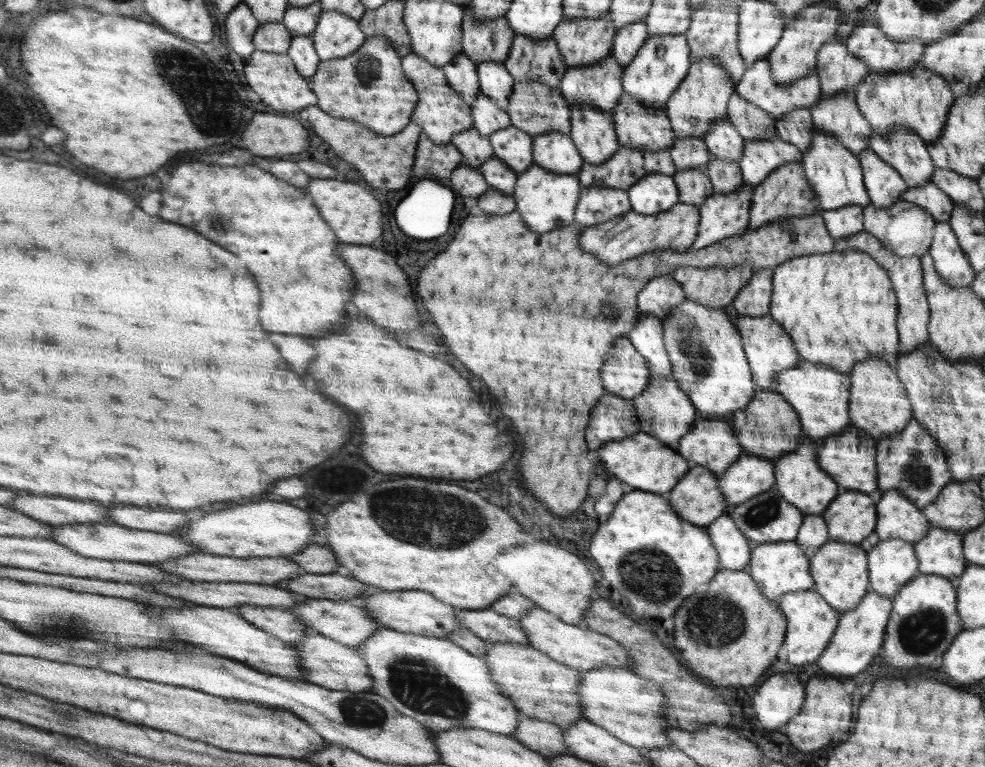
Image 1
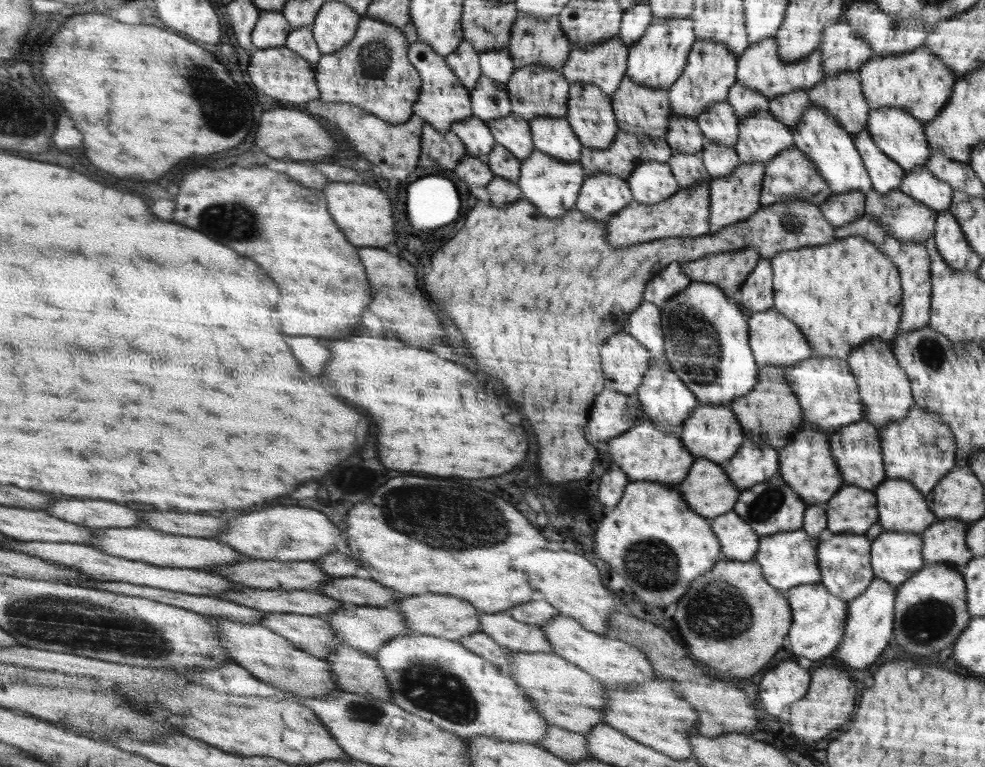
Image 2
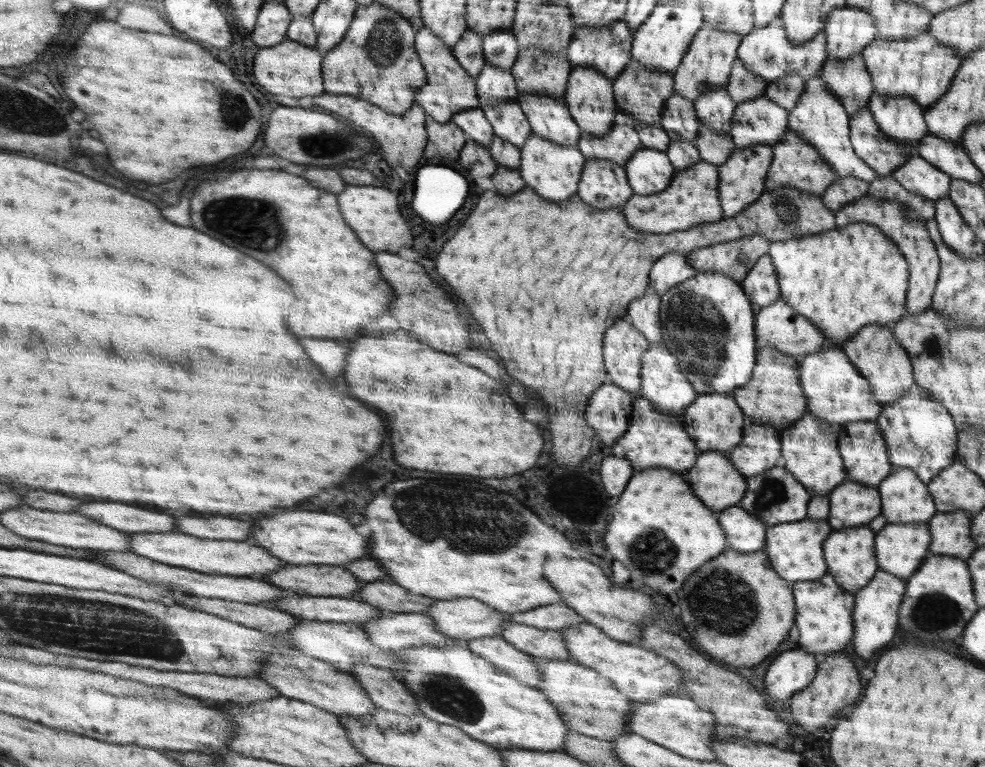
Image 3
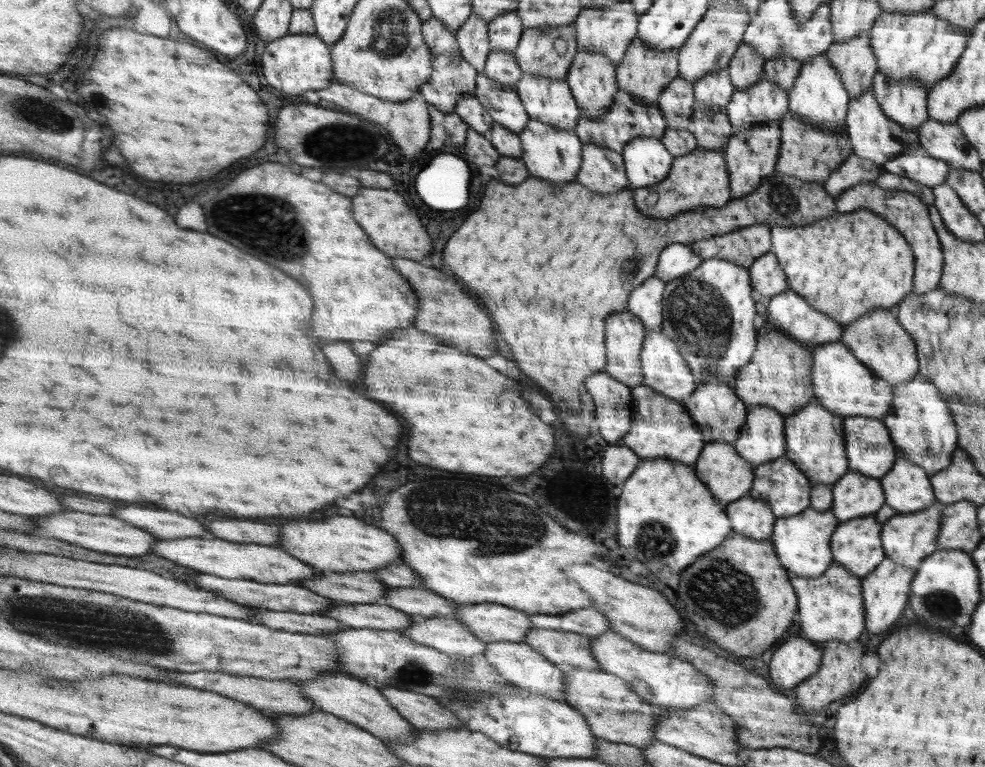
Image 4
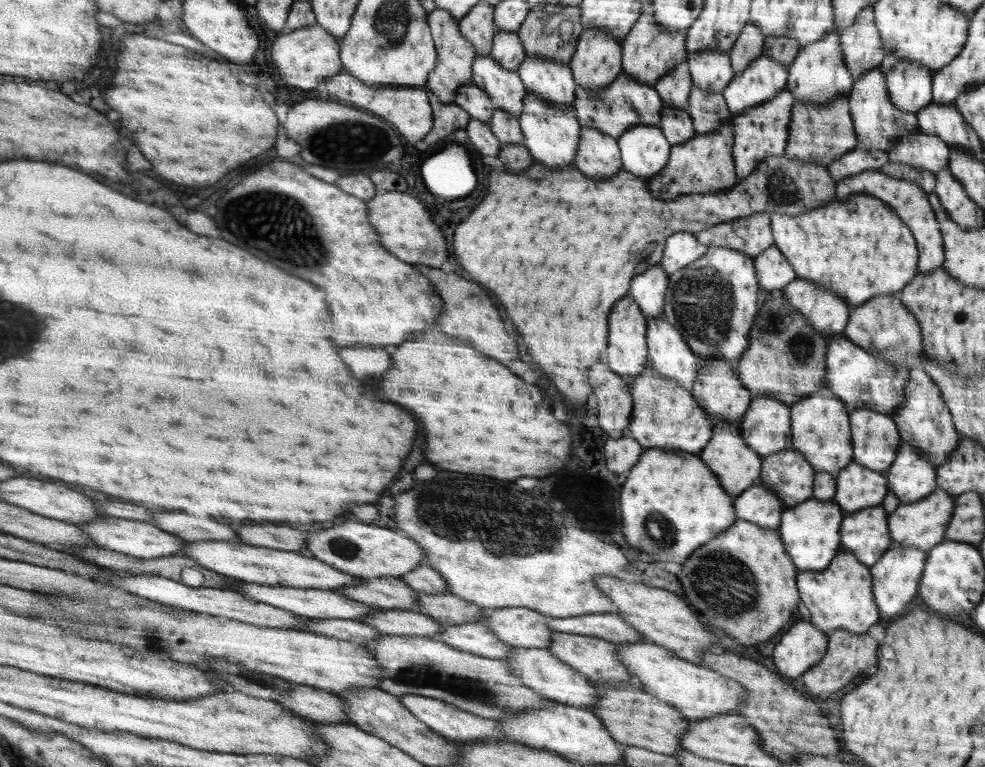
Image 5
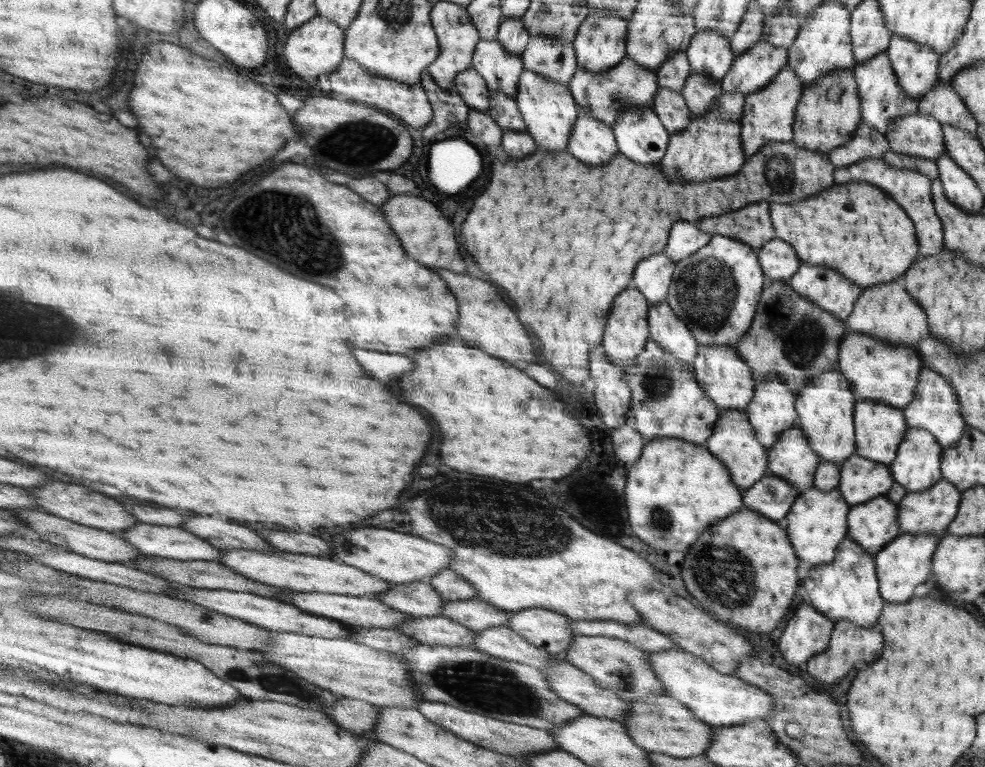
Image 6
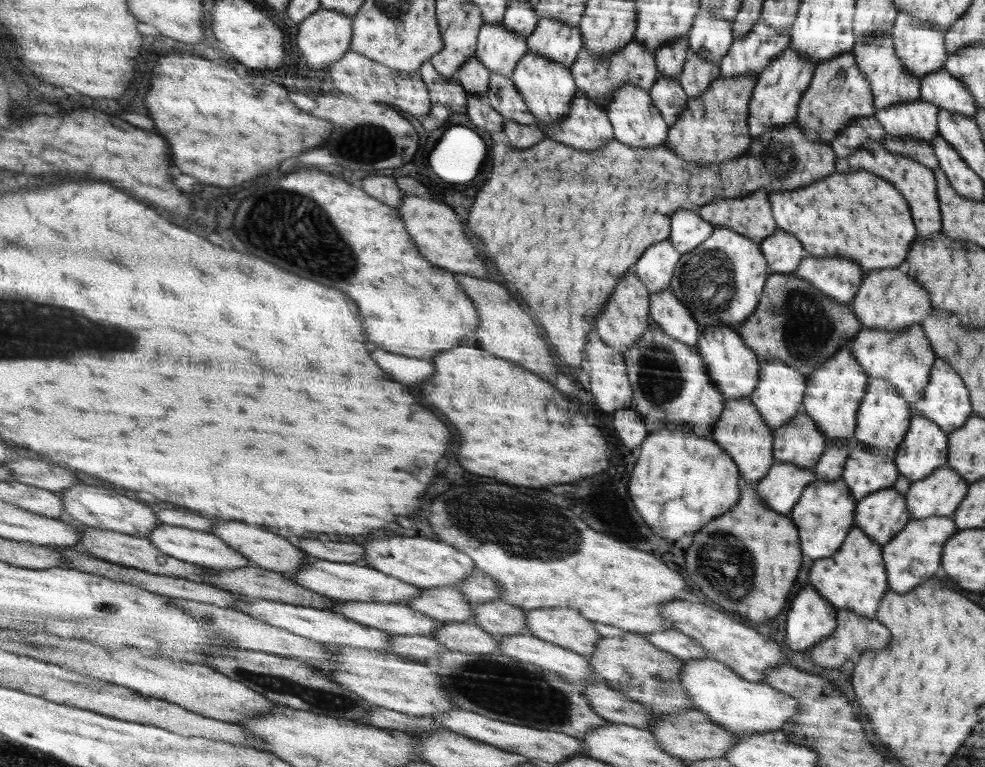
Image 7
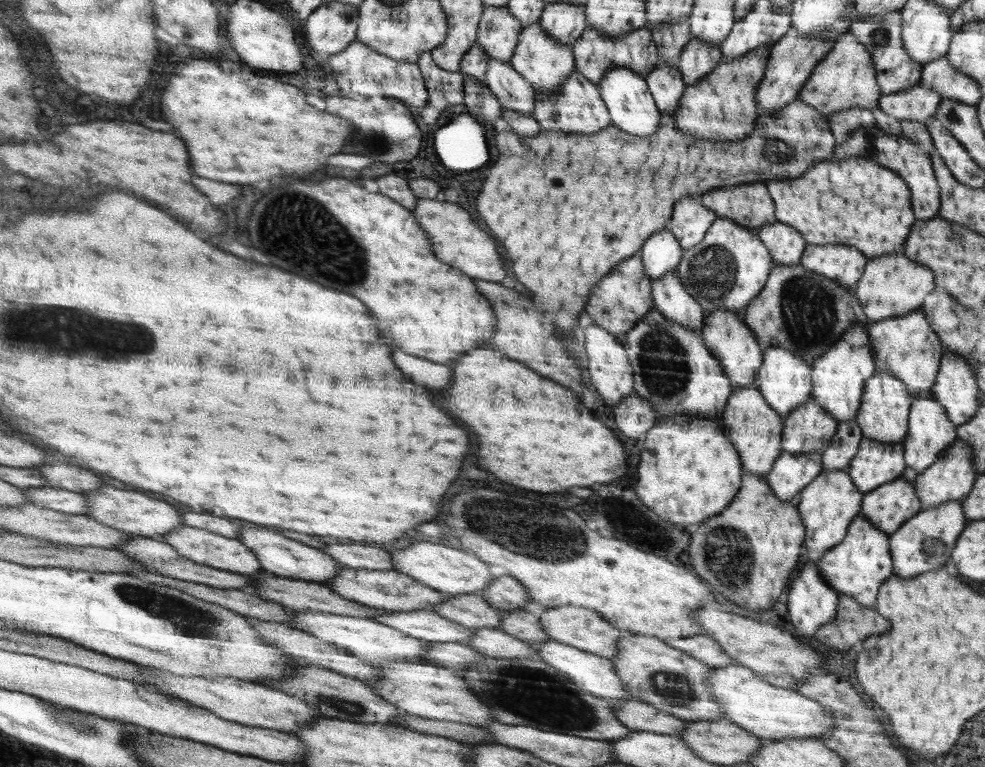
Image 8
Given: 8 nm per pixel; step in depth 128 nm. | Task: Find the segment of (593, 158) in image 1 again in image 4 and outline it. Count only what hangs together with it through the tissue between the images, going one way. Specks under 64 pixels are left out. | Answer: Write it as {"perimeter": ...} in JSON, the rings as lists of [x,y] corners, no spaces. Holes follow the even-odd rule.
{"perimeter":[[[598,51],[578,52],[568,81],[580,113],[590,118],[603,117],[619,89],[615,63]]]}

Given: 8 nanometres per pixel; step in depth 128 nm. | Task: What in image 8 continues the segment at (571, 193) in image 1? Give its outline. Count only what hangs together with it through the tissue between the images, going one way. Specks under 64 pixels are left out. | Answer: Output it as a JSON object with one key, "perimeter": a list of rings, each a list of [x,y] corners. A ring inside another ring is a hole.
{"perimeter":[[[539,20],[533,22],[530,26],[525,26],[520,31],[518,44],[511,56],[510,63],[529,80],[535,94],[553,95],[557,93],[569,74],[576,70],[576,58],[573,49],[551,37],[543,29]]]}

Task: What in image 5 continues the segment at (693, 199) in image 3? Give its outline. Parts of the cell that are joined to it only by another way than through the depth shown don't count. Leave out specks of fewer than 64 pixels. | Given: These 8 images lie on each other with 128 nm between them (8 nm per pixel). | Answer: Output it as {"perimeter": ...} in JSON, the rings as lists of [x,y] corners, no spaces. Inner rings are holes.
{"perimeter":[[[733,117],[727,124],[720,125],[712,134],[698,134],[692,136],[688,142],[672,147],[668,166],[661,173],[656,173],[649,181],[652,188],[650,194],[656,200],[674,200],[682,194],[720,194],[720,192],[732,189],[737,184],[737,168],[734,166],[732,130]]]}

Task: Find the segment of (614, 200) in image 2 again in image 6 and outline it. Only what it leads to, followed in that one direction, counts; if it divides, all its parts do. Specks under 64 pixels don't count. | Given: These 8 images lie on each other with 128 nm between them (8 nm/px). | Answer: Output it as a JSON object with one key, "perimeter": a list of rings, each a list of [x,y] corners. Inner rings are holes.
{"perimeter":[[[580,109],[580,116],[573,128],[568,152],[588,162],[588,166],[598,166],[598,164],[604,166],[614,154],[618,154],[613,128],[593,117],[590,111]]]}

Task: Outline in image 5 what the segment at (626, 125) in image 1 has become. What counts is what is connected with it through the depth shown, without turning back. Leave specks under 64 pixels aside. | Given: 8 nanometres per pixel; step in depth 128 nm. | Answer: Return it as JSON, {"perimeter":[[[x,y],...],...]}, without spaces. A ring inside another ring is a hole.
{"perimeter":[[[645,4],[641,16],[622,40],[622,64],[624,72],[645,85],[654,86],[659,78],[675,66],[688,60],[687,31],[667,31],[655,21],[653,4]]]}

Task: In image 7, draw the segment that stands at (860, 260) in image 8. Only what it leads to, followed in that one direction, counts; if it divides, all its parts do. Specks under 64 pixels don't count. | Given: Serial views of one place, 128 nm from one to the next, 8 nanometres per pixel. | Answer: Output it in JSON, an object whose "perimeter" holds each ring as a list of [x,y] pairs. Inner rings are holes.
{"perimeter":[[[807,254],[794,272],[824,294],[843,305],[850,305],[860,292],[864,274],[850,258],[817,257]]]}

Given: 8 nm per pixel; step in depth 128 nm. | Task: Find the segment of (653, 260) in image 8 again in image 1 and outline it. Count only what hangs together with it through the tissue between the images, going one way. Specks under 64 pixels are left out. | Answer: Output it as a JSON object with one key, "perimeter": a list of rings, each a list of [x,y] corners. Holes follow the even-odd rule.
{"perimeter":[[[640,315],[635,328],[626,336],[646,358],[651,374],[673,374],[673,363],[665,349],[664,324],[656,315]]]}

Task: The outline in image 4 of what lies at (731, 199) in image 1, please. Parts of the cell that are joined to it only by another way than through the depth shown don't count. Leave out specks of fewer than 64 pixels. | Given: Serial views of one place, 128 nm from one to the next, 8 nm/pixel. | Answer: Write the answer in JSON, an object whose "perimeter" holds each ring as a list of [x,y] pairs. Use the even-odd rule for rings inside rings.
{"perimeter":[[[770,121],[765,125],[756,125],[752,130],[746,132],[733,132],[729,145],[724,151],[726,159],[726,170],[730,174],[730,198],[738,200],[760,186],[770,173],[774,172],[777,166],[778,155],[781,151],[781,122]]]}

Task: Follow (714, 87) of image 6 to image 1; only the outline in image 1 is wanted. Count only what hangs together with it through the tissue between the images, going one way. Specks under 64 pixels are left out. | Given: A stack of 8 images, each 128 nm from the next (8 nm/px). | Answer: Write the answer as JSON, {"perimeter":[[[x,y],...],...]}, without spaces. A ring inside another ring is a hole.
{"perimeter":[[[710,160],[704,169],[711,180],[713,190],[716,194],[732,194],[745,184],[741,173],[739,162],[728,162],[728,160]]]}

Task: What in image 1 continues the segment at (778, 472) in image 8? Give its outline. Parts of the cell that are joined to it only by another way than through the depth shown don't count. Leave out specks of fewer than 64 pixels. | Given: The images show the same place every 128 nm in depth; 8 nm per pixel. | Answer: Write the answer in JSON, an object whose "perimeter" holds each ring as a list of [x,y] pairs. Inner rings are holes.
{"perimeter":[[[730,514],[718,517],[706,530],[718,550],[720,568],[742,570],[748,567],[753,547]]]}

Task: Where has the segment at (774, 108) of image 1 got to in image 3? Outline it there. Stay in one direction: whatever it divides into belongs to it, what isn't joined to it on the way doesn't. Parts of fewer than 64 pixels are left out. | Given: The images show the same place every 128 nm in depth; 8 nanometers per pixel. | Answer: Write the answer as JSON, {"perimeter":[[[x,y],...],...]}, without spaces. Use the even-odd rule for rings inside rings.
{"perimeter":[[[780,14],[770,24],[748,33],[742,39],[737,51],[737,58],[745,64],[745,67],[756,73],[756,76],[763,78],[767,84],[790,73],[799,74],[807,81],[820,75],[828,60],[827,34],[825,29],[822,29],[811,41],[802,44],[790,42]]]}

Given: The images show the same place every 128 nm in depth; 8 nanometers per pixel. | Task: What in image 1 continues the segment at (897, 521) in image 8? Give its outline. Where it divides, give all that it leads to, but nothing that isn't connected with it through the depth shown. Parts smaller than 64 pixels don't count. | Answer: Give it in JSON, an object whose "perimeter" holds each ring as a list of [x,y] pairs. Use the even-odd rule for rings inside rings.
{"perimeter":[[[828,539],[816,554],[810,557],[811,574],[815,580],[814,591],[822,595],[841,616],[856,610],[870,591],[868,552],[860,545]]]}

